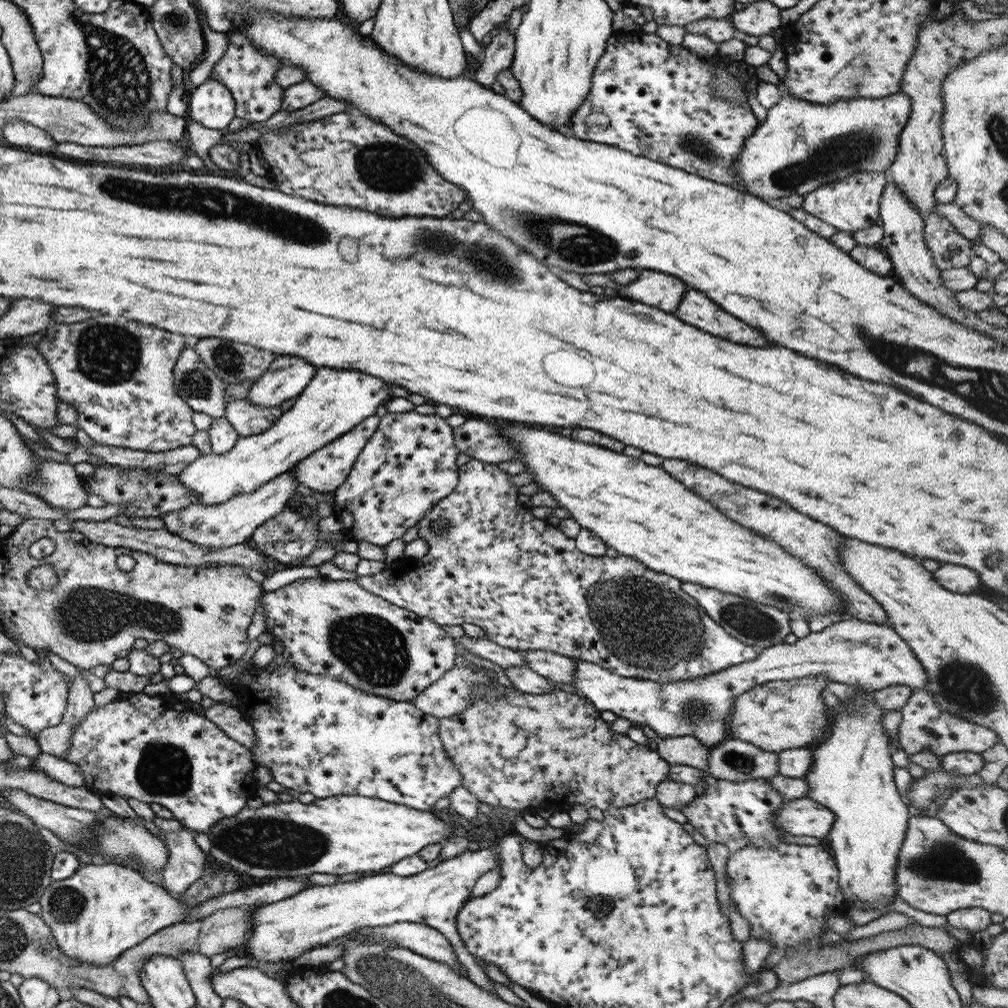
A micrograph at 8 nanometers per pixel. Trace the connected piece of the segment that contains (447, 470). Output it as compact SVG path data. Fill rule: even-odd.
M415 411L385 413L351 470L334 491L333 513L339 515L341 533L353 541L385 546L402 538L426 512L457 484L457 454L452 428L437 415Z

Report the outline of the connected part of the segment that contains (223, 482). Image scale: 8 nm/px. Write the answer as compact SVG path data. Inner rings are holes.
M316 368L315 375L294 398L293 405L282 411L269 428L261 434L238 437L233 448L225 454L199 455L175 475L187 489L193 491L194 504L222 504L233 495L251 492L291 470L297 461L375 414L375 409L383 404L383 400L391 397L390 393L391 385L375 376L355 370Z

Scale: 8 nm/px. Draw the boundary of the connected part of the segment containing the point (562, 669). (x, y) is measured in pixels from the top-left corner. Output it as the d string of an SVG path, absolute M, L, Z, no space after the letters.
M525 650L521 654L525 664L543 678L565 683L573 680L576 659L542 650Z

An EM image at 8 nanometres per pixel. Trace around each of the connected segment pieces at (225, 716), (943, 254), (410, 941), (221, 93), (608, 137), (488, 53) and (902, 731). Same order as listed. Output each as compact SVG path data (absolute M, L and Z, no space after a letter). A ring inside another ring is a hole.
M216 702L214 706L204 708L203 716L232 740L239 742L249 750L252 748L254 744L252 727L242 718L235 707Z
M929 213L922 231L926 248L934 266L943 272L949 268L966 268L974 255L971 242L960 236L949 221L939 213Z
M395 922L387 926L359 927L349 933L347 938L355 940L393 940L397 946L408 948L413 952L436 961L441 961L455 973L466 976L466 969L455 956L449 940L438 930L414 922Z
M207 79L192 90L186 104L187 114L203 128L225 131L236 117L235 102L231 92L217 82Z
M625 34L621 38L611 35L603 54L593 66L589 94L579 104L577 111L569 114L569 126L565 130L579 140L606 144L714 183L740 186L731 170L733 159L741 151L745 137L753 133L758 122L747 102L737 104L715 98L711 94L711 81L713 66L681 45L669 44L655 34Z
M505 25L493 31L484 42L484 58L475 71L475 82L487 87L494 82L495 75L510 68L514 53L514 34Z
M925 688L913 690L899 712L901 723L898 729L898 744L907 755L923 751L939 758L949 753L981 754L998 743L997 734L989 728L944 712L933 699L933 693Z

